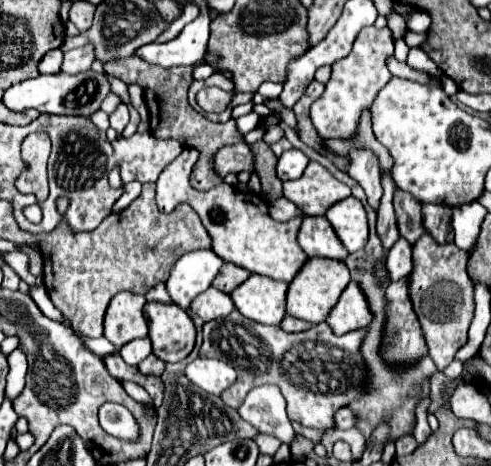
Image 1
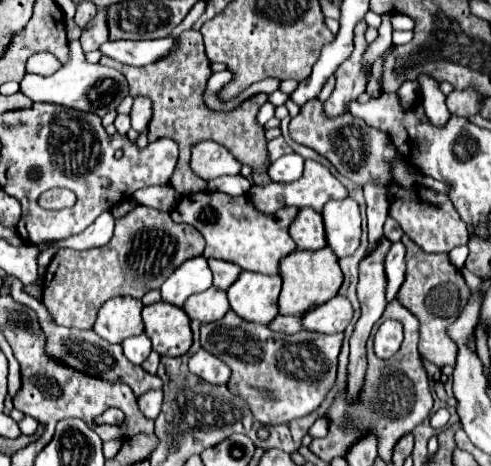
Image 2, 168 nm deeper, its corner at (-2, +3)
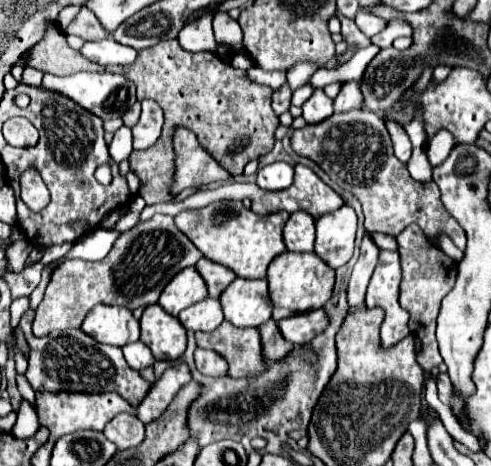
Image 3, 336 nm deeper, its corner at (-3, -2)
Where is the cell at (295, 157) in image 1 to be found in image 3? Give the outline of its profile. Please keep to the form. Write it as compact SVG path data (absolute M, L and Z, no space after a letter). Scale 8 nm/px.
M270 163L256 173L256 185L266 191L280 191L290 187L294 179L294 167L288 163Z

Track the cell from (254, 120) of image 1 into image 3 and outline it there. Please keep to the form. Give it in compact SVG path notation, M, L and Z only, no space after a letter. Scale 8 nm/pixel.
M284 83L280 89L276 89L276 91L272 93L272 109L274 109L274 113L280 115L280 113L288 111L290 99L292 99L292 89Z

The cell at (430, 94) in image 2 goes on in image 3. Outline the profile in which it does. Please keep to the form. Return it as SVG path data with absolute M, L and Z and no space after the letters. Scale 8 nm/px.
M446 131L438 133L438 137L434 137L434 141L430 141L430 145L426 149L430 165L438 167L442 161L446 161L446 157L452 151L452 147L454 147L454 139L450 137L450 133L446 133Z

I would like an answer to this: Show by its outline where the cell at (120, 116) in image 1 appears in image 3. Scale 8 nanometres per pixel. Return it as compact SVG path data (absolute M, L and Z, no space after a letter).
M120 127L114 133L114 139L108 145L108 153L110 153L112 161L116 161L116 163L130 157L130 153L132 153L132 133L130 133L128 127Z

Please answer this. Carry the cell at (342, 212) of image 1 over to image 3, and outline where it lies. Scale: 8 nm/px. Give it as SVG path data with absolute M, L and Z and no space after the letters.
M342 205L332 213L316 219L314 253L332 269L346 265L354 253L356 213L350 205Z

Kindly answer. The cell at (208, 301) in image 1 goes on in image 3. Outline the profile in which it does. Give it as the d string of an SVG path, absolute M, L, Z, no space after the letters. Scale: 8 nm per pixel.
M206 297L204 301L184 309L178 315L178 321L188 329L188 331L214 331L222 323L222 307L218 299Z

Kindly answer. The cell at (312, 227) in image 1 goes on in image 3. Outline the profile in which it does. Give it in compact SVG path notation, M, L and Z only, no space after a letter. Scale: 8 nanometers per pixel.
M296 211L284 225L284 243L288 251L312 251L314 249L314 217L306 211Z

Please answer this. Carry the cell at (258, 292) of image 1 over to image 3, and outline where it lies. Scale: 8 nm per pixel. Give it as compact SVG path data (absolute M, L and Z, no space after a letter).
M234 279L220 295L224 319L236 327L260 327L272 317L266 279Z

